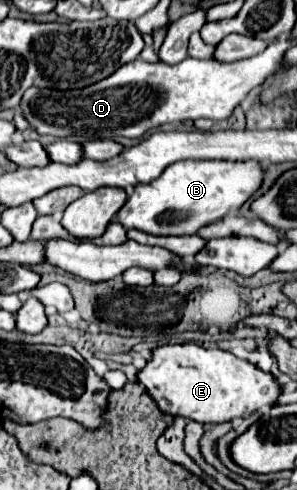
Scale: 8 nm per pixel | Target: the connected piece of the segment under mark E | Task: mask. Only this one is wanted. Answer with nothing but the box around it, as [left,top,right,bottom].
[137,343,281,425]

